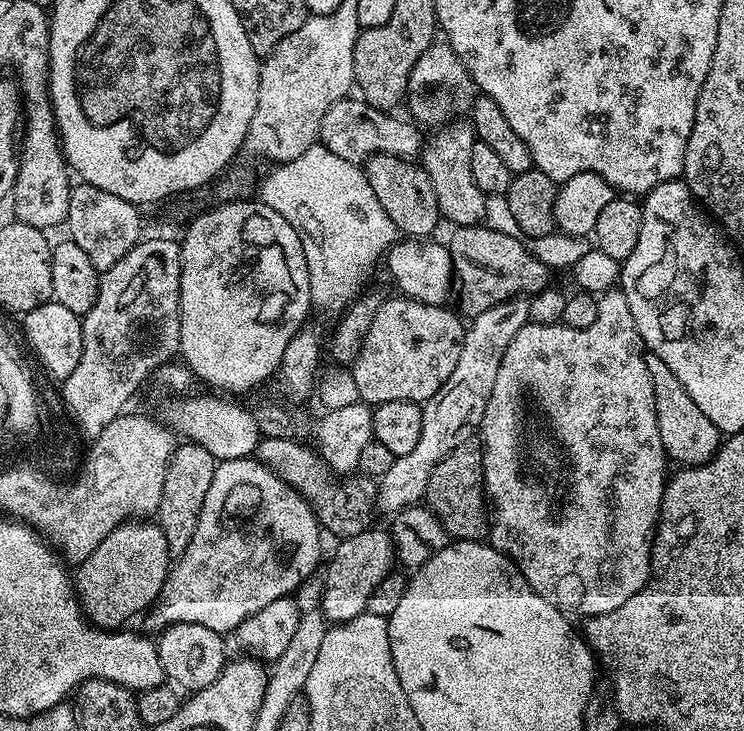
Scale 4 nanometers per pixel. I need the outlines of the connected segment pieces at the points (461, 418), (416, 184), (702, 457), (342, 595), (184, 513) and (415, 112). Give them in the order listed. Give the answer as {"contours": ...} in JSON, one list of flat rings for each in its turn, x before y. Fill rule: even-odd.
{"contours":[[[517,298,487,308,482,314,471,317,464,329,462,354,458,354,458,362,450,378,444,385,422,404,422,434,418,438,414,450,410,454,396,457,396,461,386,470,386,474,378,477,376,486,376,506,382,513,395,514,404,508,419,505,426,494,426,482,430,482,430,474,438,462,442,462,455,448,461,447,468,436,468,431,479,429,482,418,486,414,486,402,490,402,490,394,494,390,494,381,498,378,498,366,502,366,502,354,506,354,506,346,514,342,514,334,529,323,530,306,528,300]],[[378,154,367,160,363,170,378,202,382,202,382,210,390,214,390,222,394,222,397,233,408,238,428,238,433,235,432,231,442,224,438,198,434,198,434,186,430,186,430,178,419,163,397,156]],[[648,352,646,370,650,370,650,382,654,382,654,414,658,418,658,434,662,434,662,446,669,461,680,466,704,464,715,456,722,443,722,434,698,406,694,406,694,398,686,394,682,382,670,374,670,366,658,358,658,354]],[[373,526,365,530,362,534,354,534,354,538,346,538,339,541,335,545,337,548,332,552,332,561,323,569,324,572,324,593,320,596,319,611,323,612,324,619,329,625,345,624,354,618,358,618,358,614,362,614,368,610,370,602,370,594,374,594,377,586,388,577,388,573,393,571,394,565,397,563,396,548,392,545,392,537,387,531,384,532,379,526]],[[191,442,181,443,172,456,172,461,168,463,166,482,162,482,158,523,166,538,169,557,179,558,186,550,186,546,190,546,190,538,194,538,194,526,198,526,198,514,202,510,202,502,206,502,210,482,214,482,217,463,210,450]],[[433,42,422,54,422,58,418,58,410,74,406,97,406,109,408,108,409,112,407,115,417,125,432,130,445,122,467,117,477,95,476,84,470,78,466,66,462,66,458,54,454,54,454,50,446,42]]]}

